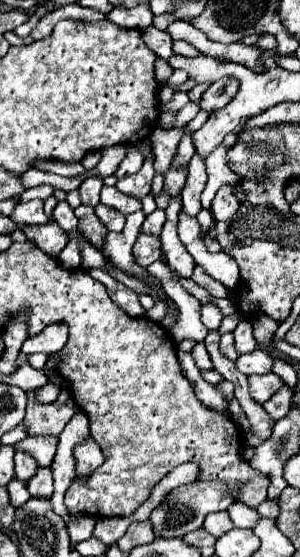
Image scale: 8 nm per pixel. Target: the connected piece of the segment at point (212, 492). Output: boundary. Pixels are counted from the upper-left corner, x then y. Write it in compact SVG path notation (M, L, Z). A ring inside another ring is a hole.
M193 482L173 488L165 500L151 512L149 522L157 538L183 538L187 532L201 528L203 520L211 512L227 510L235 500L235 492L229 492L221 482Z

